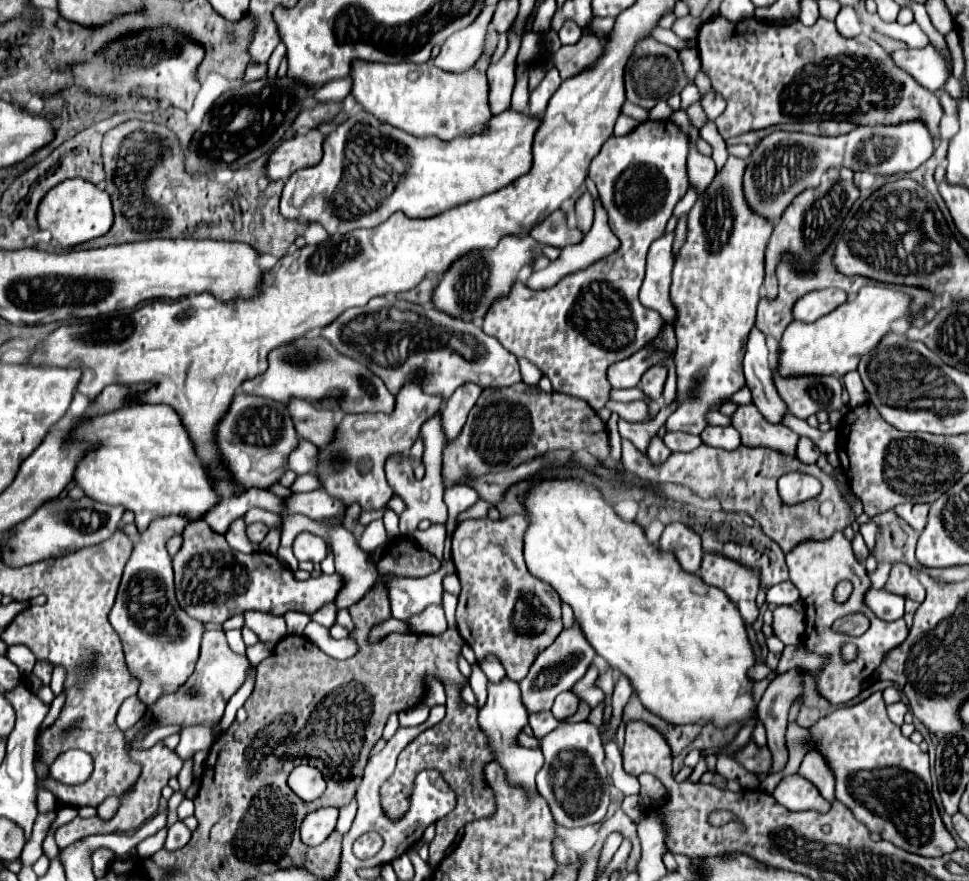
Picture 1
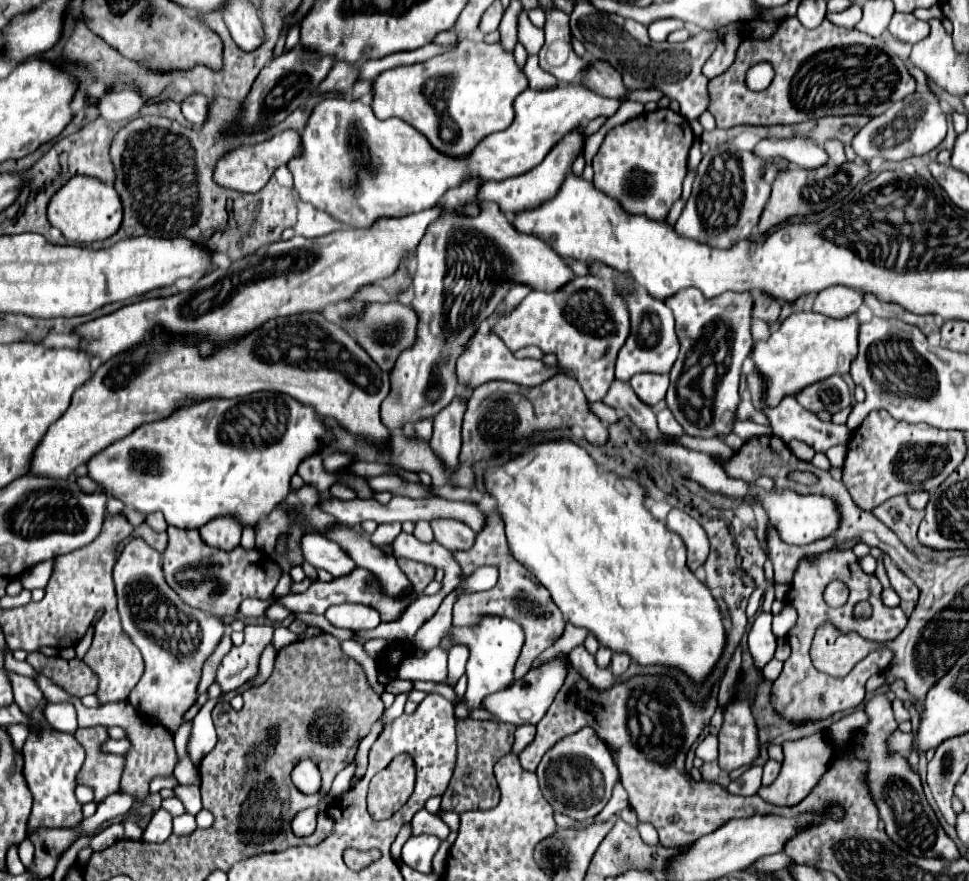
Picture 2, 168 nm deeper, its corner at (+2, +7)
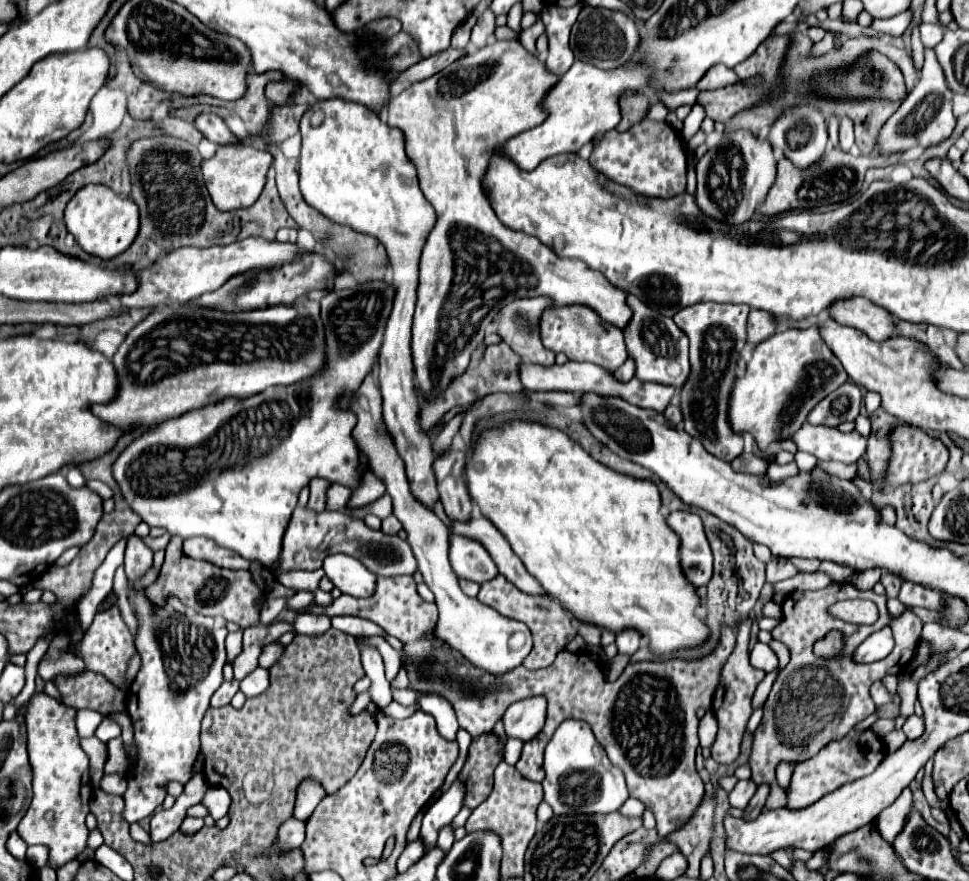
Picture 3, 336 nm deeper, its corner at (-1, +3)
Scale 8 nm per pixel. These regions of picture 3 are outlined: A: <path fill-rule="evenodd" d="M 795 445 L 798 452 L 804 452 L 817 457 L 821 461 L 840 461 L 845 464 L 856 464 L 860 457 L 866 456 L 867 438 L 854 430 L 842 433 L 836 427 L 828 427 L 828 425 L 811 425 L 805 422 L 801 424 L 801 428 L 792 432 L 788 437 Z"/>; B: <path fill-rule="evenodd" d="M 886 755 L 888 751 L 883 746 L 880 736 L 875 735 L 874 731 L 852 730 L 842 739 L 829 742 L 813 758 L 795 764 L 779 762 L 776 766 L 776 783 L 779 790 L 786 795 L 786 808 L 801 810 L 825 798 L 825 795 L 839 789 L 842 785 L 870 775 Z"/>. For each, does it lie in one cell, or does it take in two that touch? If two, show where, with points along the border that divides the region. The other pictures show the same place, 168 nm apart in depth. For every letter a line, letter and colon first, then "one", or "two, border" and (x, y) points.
A: one
B: two, border (794, 764), (788, 783), (781, 789)

